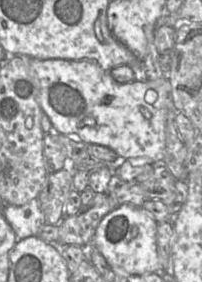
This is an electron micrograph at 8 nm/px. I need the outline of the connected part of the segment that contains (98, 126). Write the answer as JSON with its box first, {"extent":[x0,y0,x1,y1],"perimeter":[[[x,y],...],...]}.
{"extent":[29,58,174,165],"perimeter":[[[31,58],[29,69],[38,89],[40,107],[58,134],[78,137],[85,143],[108,147],[132,165],[161,164],[165,156],[167,114],[174,109],[171,84],[167,78],[118,83],[108,71],[87,60]]]}

